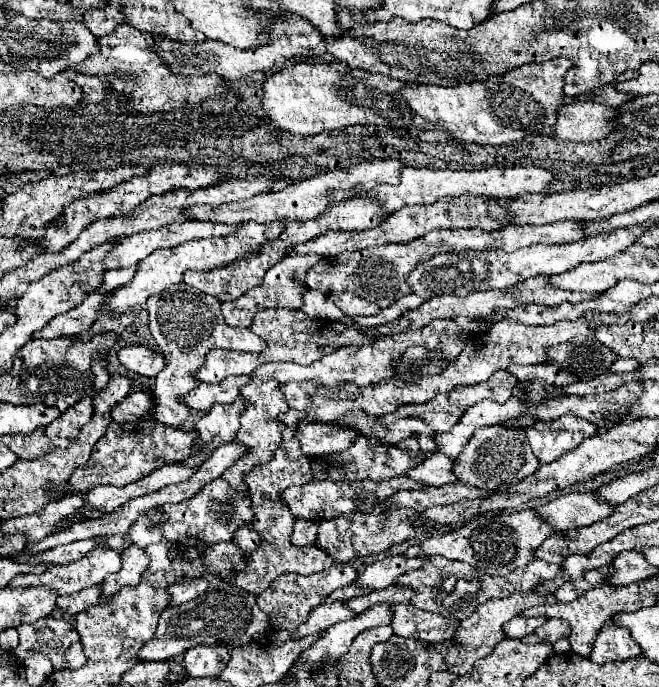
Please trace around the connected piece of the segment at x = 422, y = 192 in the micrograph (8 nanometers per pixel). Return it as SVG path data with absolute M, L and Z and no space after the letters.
M403 167L401 183L395 187L377 187L375 191L369 191L367 195L375 197L385 213L399 211L401 207L409 205L431 205L441 197L457 197L463 193L473 195L493 195L493 197L519 197L525 193L545 193L551 183L555 183L557 177L547 169L527 169L527 167L491 167L483 171L433 171L433 169L415 169L415 167Z

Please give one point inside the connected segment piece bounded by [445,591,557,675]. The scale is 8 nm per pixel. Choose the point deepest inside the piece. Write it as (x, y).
(478, 634)

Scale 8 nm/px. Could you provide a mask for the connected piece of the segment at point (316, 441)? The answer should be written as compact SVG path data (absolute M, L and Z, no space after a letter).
M305 419L299 423L299 435L303 453L307 457L319 457L319 455L335 455L345 449L349 449L355 439L359 437L359 431L355 427L349 427L345 423L335 421L317 421L317 419Z

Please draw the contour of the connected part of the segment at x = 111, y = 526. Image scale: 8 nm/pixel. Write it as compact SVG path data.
M147 495L147 497L139 497L139 499L133 499L131 503L125 503L123 507L115 509L113 513L101 517L101 519L91 519L91 521L81 521L81 523L73 523L71 527L65 527L63 531L51 535L51 537L45 537L41 541L35 541L35 543L27 543L25 551L29 555L37 555L41 551L47 551L47 549L53 549L57 545L67 545L67 543L73 543L73 541L81 541L81 539L91 539L91 537L97 537L97 535L115 535L115 533L127 533L131 523L135 523L135 519L157 507L155 505L155 497L153 495Z

